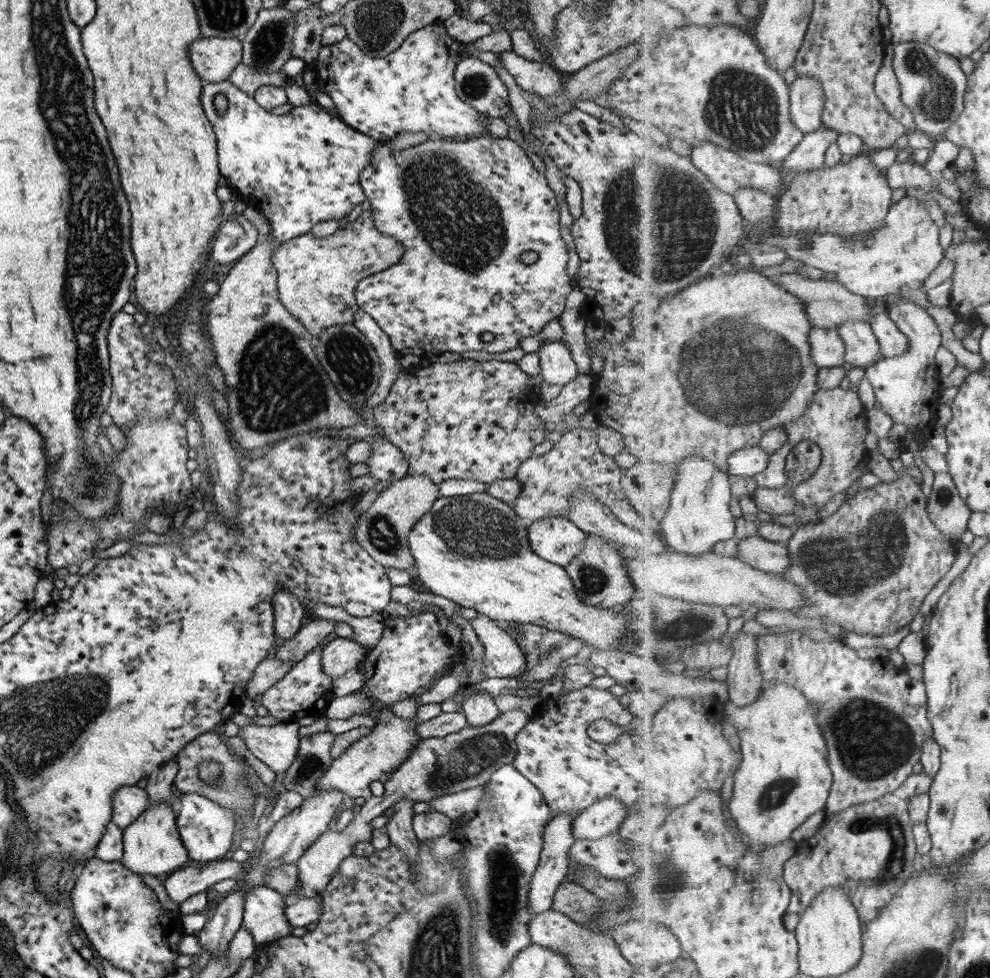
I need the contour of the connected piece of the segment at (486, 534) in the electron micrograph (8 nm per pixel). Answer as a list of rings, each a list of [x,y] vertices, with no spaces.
[[[480,492],[438,497],[409,530],[406,539],[413,557],[413,573],[431,594],[443,596],[465,608],[473,608],[478,614],[499,624],[529,623],[538,630],[564,632],[574,639],[581,639],[593,651],[619,651],[618,644],[628,624],[626,614],[622,614],[620,608],[597,608],[592,604],[583,604],[576,597],[564,567],[537,556],[530,548],[526,535],[526,527],[508,503]]]

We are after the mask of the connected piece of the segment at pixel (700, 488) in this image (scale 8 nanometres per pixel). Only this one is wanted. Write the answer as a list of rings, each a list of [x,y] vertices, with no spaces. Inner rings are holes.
[[[689,456],[689,460],[675,462],[675,465],[676,486],[672,492],[672,504],[661,521],[660,547],[704,555],[713,551],[717,543],[737,538],[737,517],[729,510],[729,502],[733,500],[730,475],[704,456]]]

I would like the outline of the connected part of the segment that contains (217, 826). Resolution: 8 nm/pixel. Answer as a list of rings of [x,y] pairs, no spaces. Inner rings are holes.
[[[189,792],[179,796],[178,810],[175,813],[176,829],[190,860],[202,863],[222,860],[229,852],[235,827],[233,811],[221,808],[219,804],[213,804],[205,796]]]

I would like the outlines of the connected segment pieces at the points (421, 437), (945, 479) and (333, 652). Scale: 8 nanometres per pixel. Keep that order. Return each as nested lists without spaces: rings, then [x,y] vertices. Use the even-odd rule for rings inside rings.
[[[461,358],[448,363],[433,361],[426,367],[421,368],[407,367],[399,372],[387,397],[375,408],[372,408],[372,418],[379,430],[381,430],[381,434],[403,453],[405,460],[408,462],[407,473],[410,475],[429,477],[435,484],[439,484],[441,481],[448,480],[449,478],[474,480],[483,484],[492,483],[497,479],[511,479],[514,478],[519,463],[529,458],[533,447],[537,446],[544,439],[545,430],[543,429],[543,423],[537,418],[534,411],[535,405],[542,402],[542,400],[539,394],[534,393],[532,389],[528,389],[525,386],[527,379],[527,375],[519,370],[516,363],[496,361],[495,359],[475,361]]]
[[[950,473],[935,474],[931,495],[928,498],[928,513],[931,520],[949,539],[957,538],[958,542],[961,534],[968,530],[968,524],[973,510],[965,502],[964,497],[960,495],[960,489],[957,488],[954,478]]]
[[[335,637],[320,650],[321,670],[327,677],[336,679],[347,670],[356,668],[364,659],[367,648],[351,638]]]

